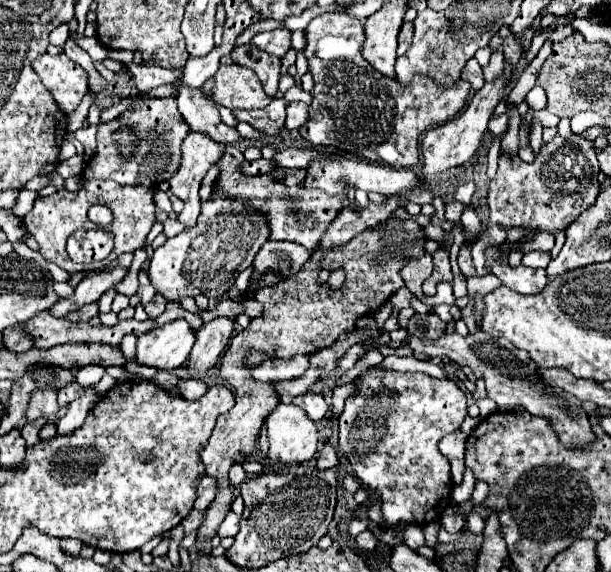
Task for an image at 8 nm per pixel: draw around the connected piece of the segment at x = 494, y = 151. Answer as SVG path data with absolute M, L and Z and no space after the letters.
M497 136L492 137L492 143L488 151L488 180L492 179L493 174L496 174L497 167L498 167L498 160L500 155L500 143L501 140Z

